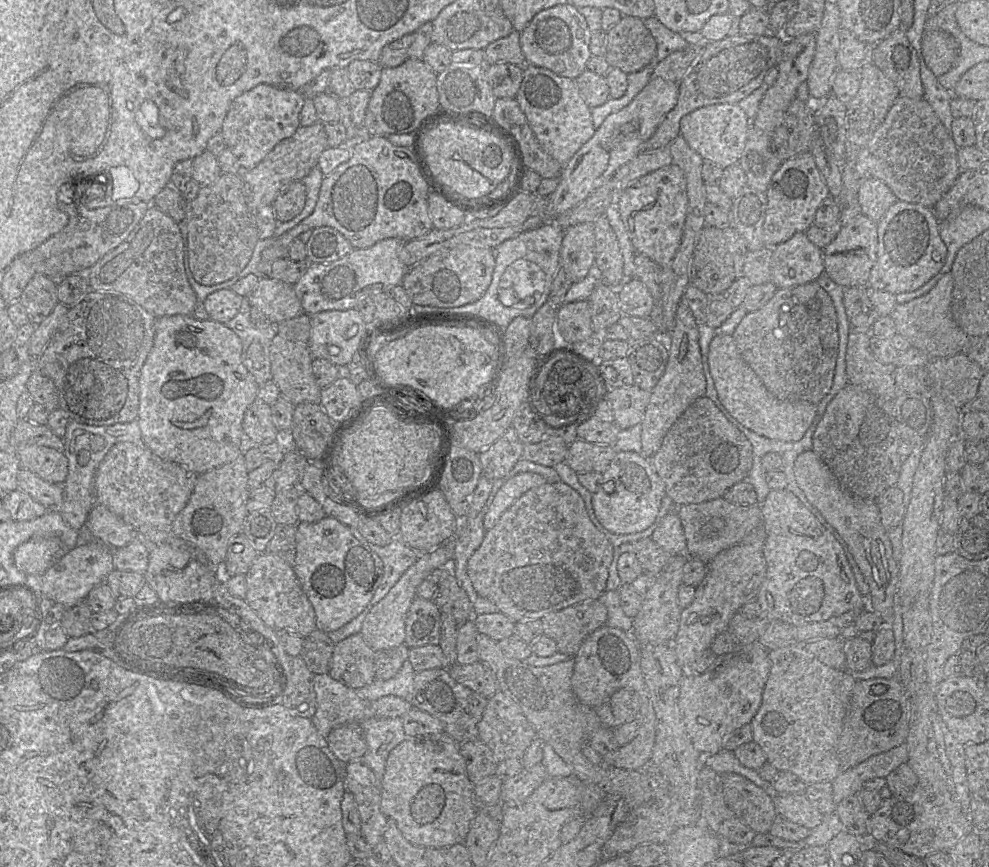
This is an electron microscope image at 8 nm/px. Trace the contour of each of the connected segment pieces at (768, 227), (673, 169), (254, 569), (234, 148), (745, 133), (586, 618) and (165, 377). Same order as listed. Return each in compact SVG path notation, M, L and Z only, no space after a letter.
M804 153L781 164L766 194L766 214L763 224L763 241L766 248L786 242L796 235L805 235L812 227L812 221L825 200L827 186L810 153Z
M675 164L666 166L625 188L619 195L619 209L636 249L644 257L660 264L665 263L678 247L687 212L685 186L679 168Z
M259 553L245 575L247 584L246 602L250 608L275 631L292 634L305 642L317 632L317 617L296 573L295 566L281 560L276 554Z
M260 84L233 100L220 135L227 148L237 157L242 170L257 166L278 143L292 138L301 130L304 103L305 100L297 93L285 93L268 84Z
M724 100L701 106L688 113L682 121L682 134L695 146L702 158L711 159L723 167L742 164L742 155L753 131L753 119L741 100Z
M596 598L558 610L540 618L538 621L541 634L554 644L556 653L574 658L584 642L595 632L603 629L606 615L606 605L600 599Z
M171 315L156 319L155 335L152 349L142 367L139 380L139 412L138 424L141 430L142 442L155 455L175 462L195 474L203 474L235 460L244 449L251 445L246 439L242 422L248 407L257 399L260 386L249 372L242 360L242 342L237 334L225 324L213 320L198 320L193 315Z

